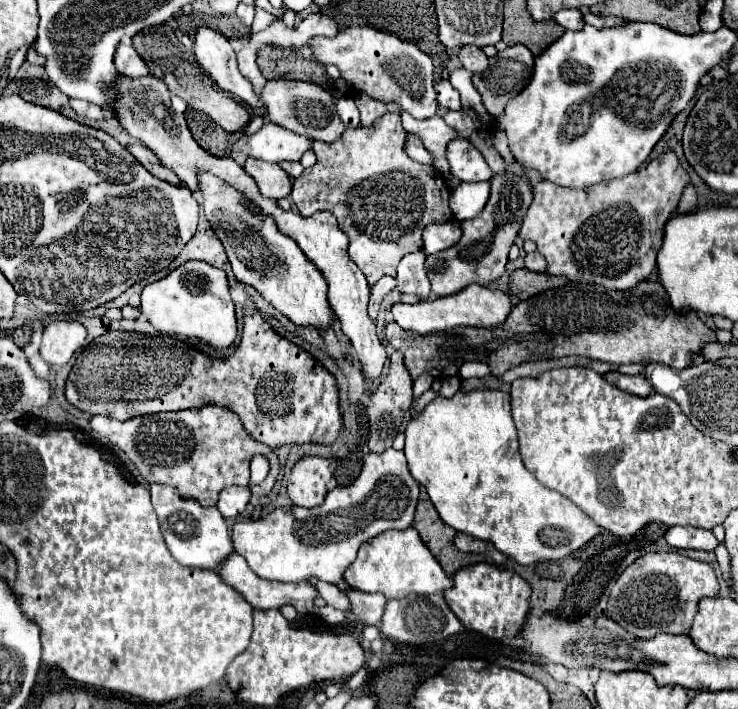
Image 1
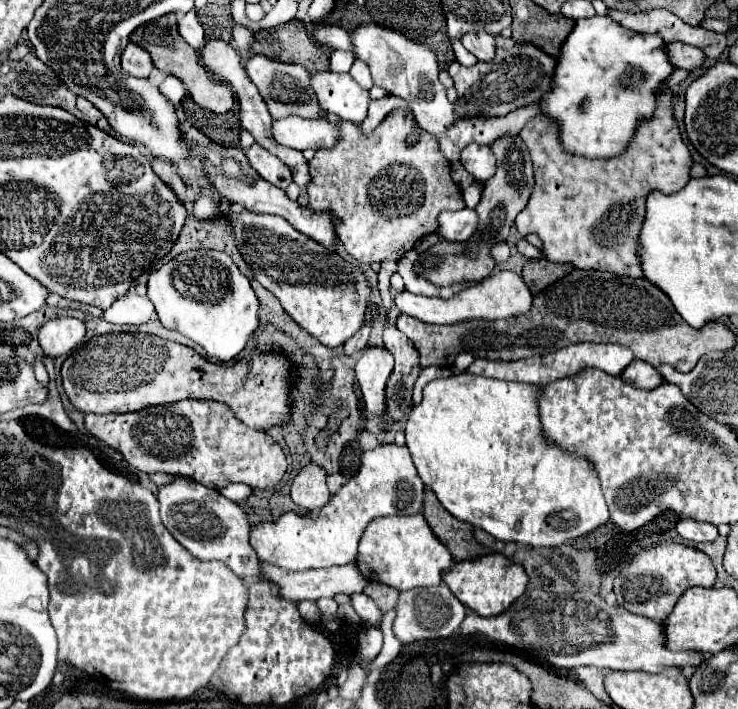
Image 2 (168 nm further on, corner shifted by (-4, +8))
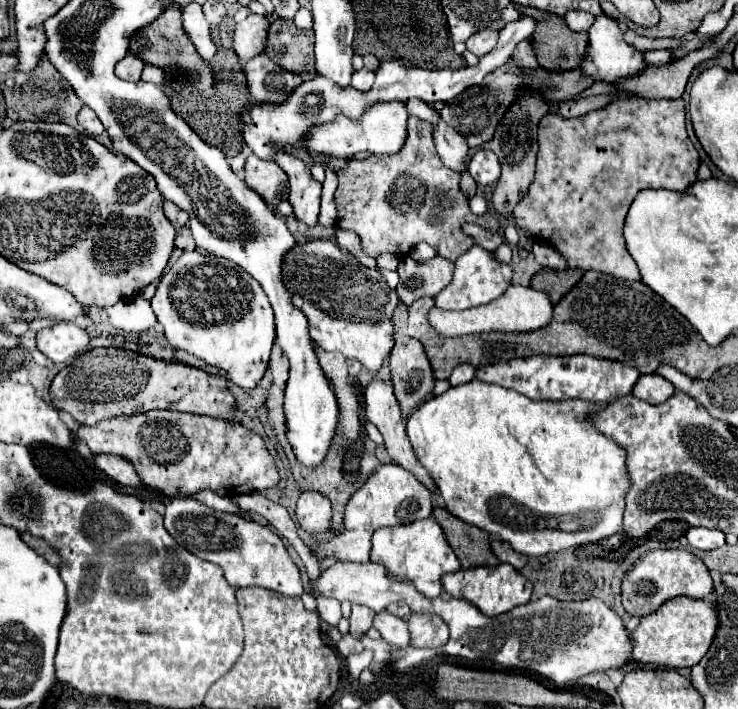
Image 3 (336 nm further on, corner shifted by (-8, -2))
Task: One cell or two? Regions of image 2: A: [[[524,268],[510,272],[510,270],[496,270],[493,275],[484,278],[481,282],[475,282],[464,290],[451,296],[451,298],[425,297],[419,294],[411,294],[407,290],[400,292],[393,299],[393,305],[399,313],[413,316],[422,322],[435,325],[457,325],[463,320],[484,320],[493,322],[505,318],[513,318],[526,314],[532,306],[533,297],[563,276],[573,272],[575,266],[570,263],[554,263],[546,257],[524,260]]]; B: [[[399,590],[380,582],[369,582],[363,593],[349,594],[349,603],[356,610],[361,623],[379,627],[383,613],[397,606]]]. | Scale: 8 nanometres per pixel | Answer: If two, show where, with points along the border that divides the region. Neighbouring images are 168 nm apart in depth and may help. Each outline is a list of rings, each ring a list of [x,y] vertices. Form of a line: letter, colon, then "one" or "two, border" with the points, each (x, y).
A: two, border (519, 271), (523, 282), (534, 295)
B: two, border (362, 593), (365, 593), (383, 612)

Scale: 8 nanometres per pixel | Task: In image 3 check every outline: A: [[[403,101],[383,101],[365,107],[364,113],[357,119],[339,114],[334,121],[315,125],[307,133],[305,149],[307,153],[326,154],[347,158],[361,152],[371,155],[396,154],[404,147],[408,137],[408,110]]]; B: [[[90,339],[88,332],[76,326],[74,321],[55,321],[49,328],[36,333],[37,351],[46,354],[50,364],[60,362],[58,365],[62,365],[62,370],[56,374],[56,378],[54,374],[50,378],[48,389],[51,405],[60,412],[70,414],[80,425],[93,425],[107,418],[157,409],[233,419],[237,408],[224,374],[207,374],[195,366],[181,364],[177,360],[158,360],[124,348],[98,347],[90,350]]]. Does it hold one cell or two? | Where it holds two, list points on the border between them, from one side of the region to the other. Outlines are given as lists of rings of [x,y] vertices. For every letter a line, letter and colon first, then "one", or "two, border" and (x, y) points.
A: one
B: two, border (87, 348), (71, 361), (61, 364)

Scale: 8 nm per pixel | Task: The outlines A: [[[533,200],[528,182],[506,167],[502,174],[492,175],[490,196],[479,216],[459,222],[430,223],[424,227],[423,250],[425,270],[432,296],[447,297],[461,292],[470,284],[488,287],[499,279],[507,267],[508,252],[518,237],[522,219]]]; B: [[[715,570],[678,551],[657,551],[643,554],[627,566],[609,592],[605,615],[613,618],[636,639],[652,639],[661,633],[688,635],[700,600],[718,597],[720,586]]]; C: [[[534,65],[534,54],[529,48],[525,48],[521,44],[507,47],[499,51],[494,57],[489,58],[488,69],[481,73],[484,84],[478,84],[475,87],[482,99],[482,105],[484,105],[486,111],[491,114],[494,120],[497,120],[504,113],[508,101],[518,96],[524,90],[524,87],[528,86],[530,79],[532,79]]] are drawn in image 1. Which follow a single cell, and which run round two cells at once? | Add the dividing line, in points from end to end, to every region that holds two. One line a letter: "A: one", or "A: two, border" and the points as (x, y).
A: two, border (461, 223), (459, 225), (462, 231), (461, 236), (455, 243), (446, 249), (425, 255)
B: one
C: one

